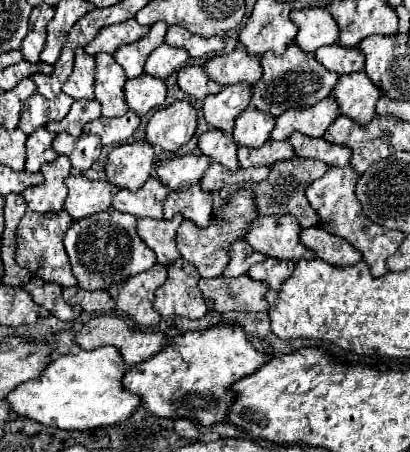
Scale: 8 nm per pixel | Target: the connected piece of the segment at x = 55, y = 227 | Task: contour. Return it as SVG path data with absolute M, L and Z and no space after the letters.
M26 211L26 215L16 227L16 245L18 245L16 263L20 267L26 267L34 277L42 277L44 281L56 283L60 287L76 287L76 279L72 275L70 261L62 245L62 237L70 225L72 225L72 217L68 217L68 213L64 211L48 213L48 215Z

